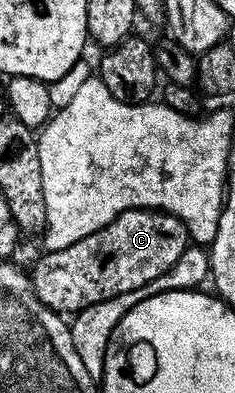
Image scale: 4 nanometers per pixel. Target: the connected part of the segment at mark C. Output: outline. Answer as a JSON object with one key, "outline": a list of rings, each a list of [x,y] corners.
{"outline":[[[128,209],[107,223],[107,227],[87,235],[87,239],[79,239],[79,243],[71,243],[71,247],[59,251],[42,252],[42,257],[27,274],[39,303],[62,315],[76,315],[82,309],[115,299],[115,295],[123,295],[123,291],[135,291],[135,287],[159,279],[159,275],[171,271],[171,267],[179,263],[179,255],[183,255],[190,244],[187,227],[174,213],[162,213],[159,209]]]}

